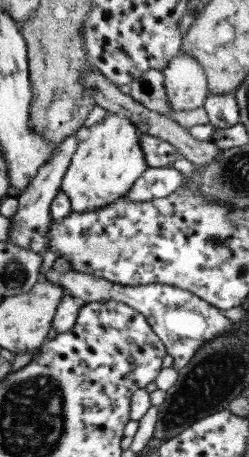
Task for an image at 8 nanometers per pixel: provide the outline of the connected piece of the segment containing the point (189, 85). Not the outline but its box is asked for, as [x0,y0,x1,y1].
[161,50,207,111]

